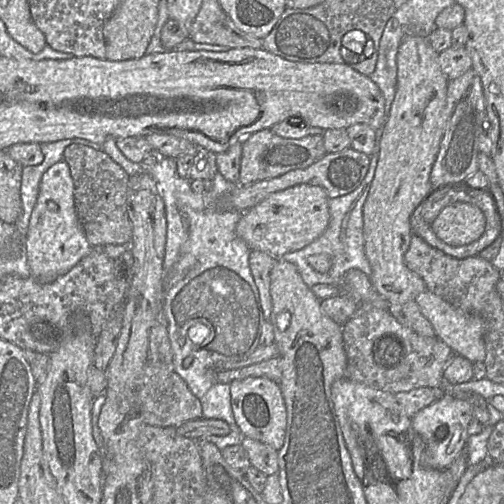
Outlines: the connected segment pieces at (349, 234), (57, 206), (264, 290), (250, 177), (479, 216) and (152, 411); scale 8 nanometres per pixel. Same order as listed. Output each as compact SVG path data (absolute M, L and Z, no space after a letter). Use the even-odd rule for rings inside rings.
M383 125L376 129L376 145L371 156L368 172L362 183L353 192L344 196L329 199L330 222L326 230L306 247L285 253L282 258L293 263L298 269L303 281L308 287L319 283L335 285L341 291L340 283L345 273L351 269L359 269L367 276L371 276L372 269L365 252L365 240L363 233L363 207L367 199L371 183L373 181L378 162L379 141L383 131ZM325 253L331 257L331 268L326 273L320 273L309 264L309 258L314 254Z
M61 160L43 175L26 235L26 255L31 276L47 284L71 270L92 250L75 209L74 181L68 164Z
M251 250L249 264L251 272L259 292L259 299L263 317L269 321L272 311L272 300L270 295L270 274L275 265L276 257L271 254Z
M269 128L244 137L241 143L242 158L237 186L246 186L260 180L281 176L291 170L307 168L327 154L323 135L290 139L278 136Z
M453 202L430 224L435 235L450 246L465 246L477 241L485 232L486 219L476 206Z
M146 362L137 387L138 407L144 424L163 428L176 428L177 426L190 421L202 418L202 404L189 389L186 382L175 372L172 365L165 363Z

